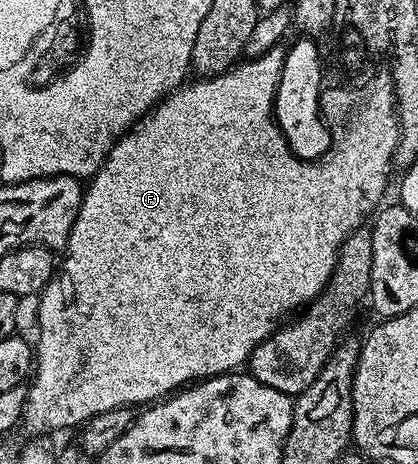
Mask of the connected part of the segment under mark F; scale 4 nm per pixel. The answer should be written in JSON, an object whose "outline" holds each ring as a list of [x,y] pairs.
{"outline":[[[276,46],[260,57],[236,63],[226,72],[195,78],[186,86],[176,88],[139,119],[138,124],[132,124],[120,136],[111,147],[107,159],[90,177],[79,213],[73,222],[73,230],[67,239],[67,257],[61,260],[51,281],[37,296],[39,337],[33,340],[33,375],[27,384],[27,401],[23,408],[23,420],[33,431],[78,429],[97,414],[105,414],[105,410],[135,404],[147,406],[192,382],[242,369],[250,361],[255,347],[274,334],[284,317],[306,308],[312,300],[322,296],[330,285],[335,263],[339,261],[339,247],[347,241],[349,233],[364,227],[363,219],[380,207],[379,199],[387,188],[387,175],[393,169],[395,151],[399,145],[395,88],[387,88],[387,92],[367,92],[367,104],[359,108],[359,116],[355,116],[355,124],[351,124],[351,136],[347,136],[347,140],[343,140],[343,148],[335,152],[335,164],[323,164],[323,168],[319,168],[318,160],[302,160],[291,152],[275,120],[275,91],[287,51],[286,47]]]}

